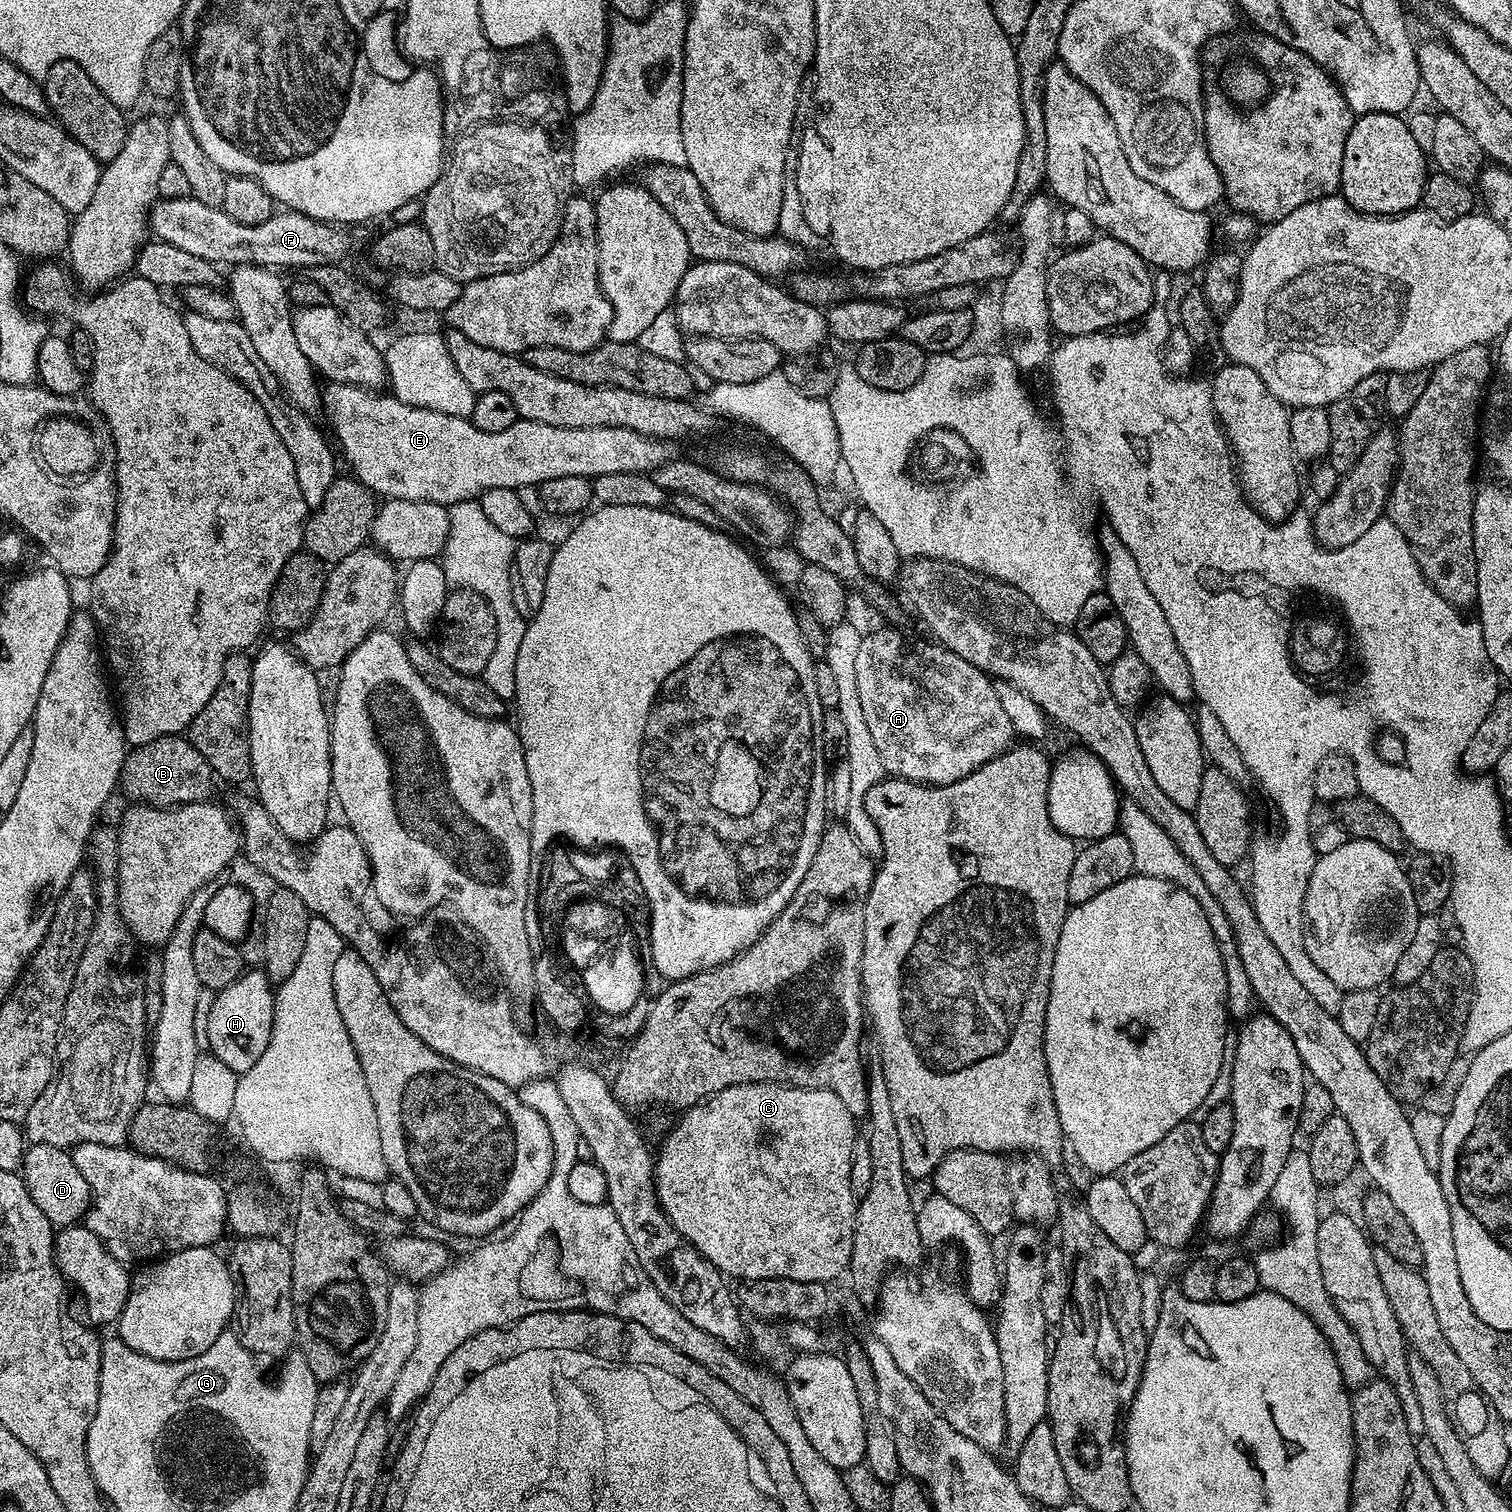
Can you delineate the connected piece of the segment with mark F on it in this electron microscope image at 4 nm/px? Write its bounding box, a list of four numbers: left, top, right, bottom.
[150,195,348,270]

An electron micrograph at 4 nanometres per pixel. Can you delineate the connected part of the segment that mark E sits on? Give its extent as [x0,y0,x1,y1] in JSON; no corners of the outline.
[322,383,674,506]

